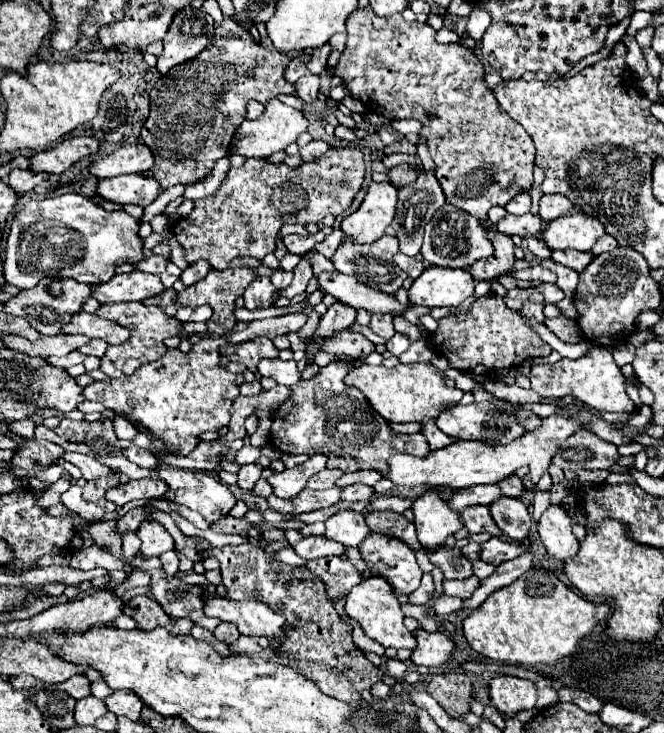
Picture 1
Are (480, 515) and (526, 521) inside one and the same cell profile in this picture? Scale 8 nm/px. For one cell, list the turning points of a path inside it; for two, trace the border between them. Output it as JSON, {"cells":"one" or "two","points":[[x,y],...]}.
{"cells":"two","points":[[490,507],[490,512],[492,513],[493,521],[496,521],[497,527],[500,527],[501,531],[504,531],[505,535],[508,535],[510,538]]}

